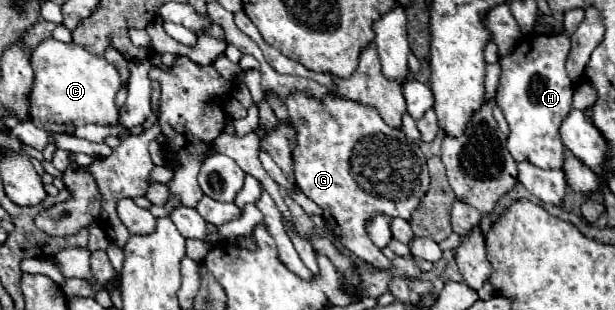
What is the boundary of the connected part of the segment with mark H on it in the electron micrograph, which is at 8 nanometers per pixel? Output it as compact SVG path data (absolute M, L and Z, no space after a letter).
M535 34L527 36L519 42L519 46L501 62L501 78L497 86L497 104L503 110L505 120L509 122L509 138L507 146L511 156L521 162L527 160L539 168L561 168L565 160L565 148L561 146L557 126L561 124L561 118L569 114L571 110L571 96L573 96L573 82L565 70L565 60L569 56L569 38L563 34L549 36L549 34Z

